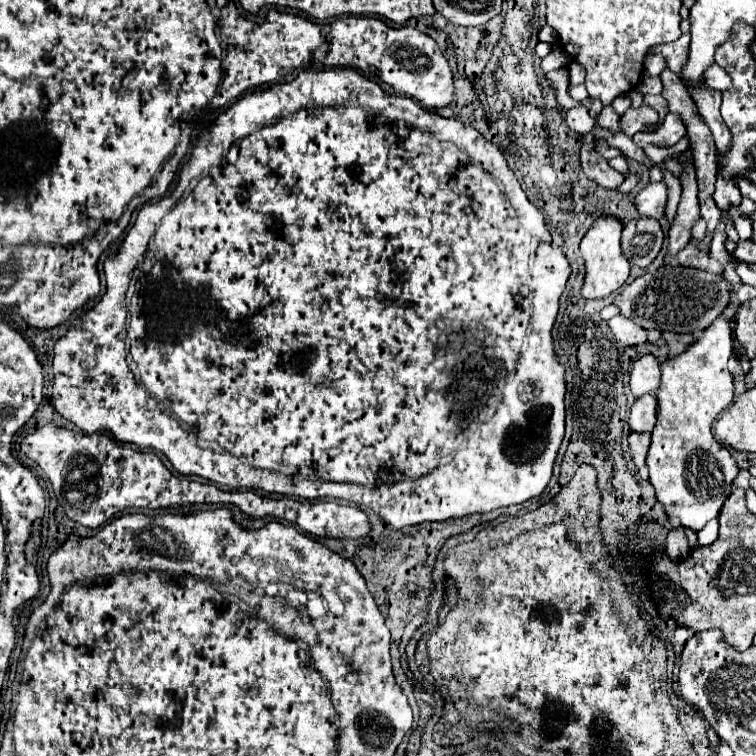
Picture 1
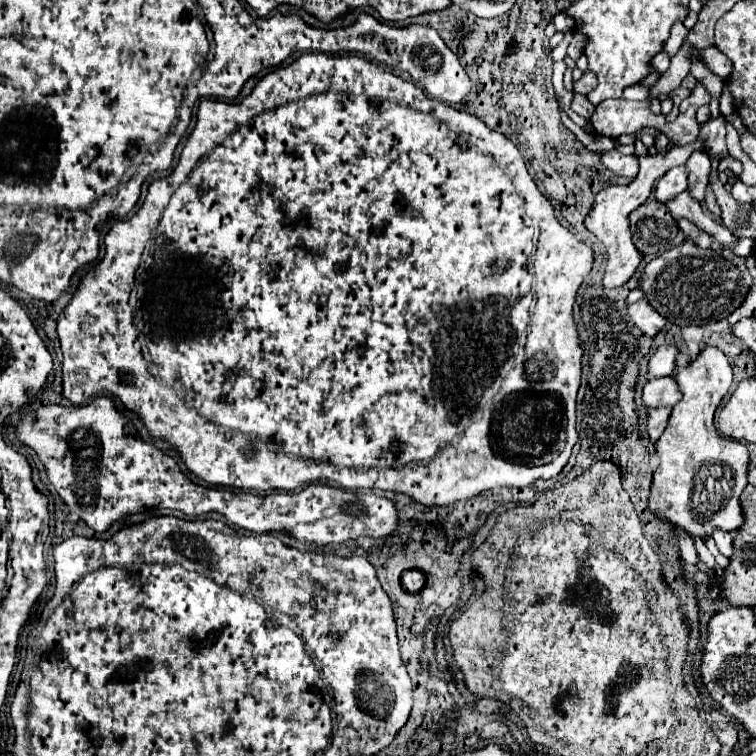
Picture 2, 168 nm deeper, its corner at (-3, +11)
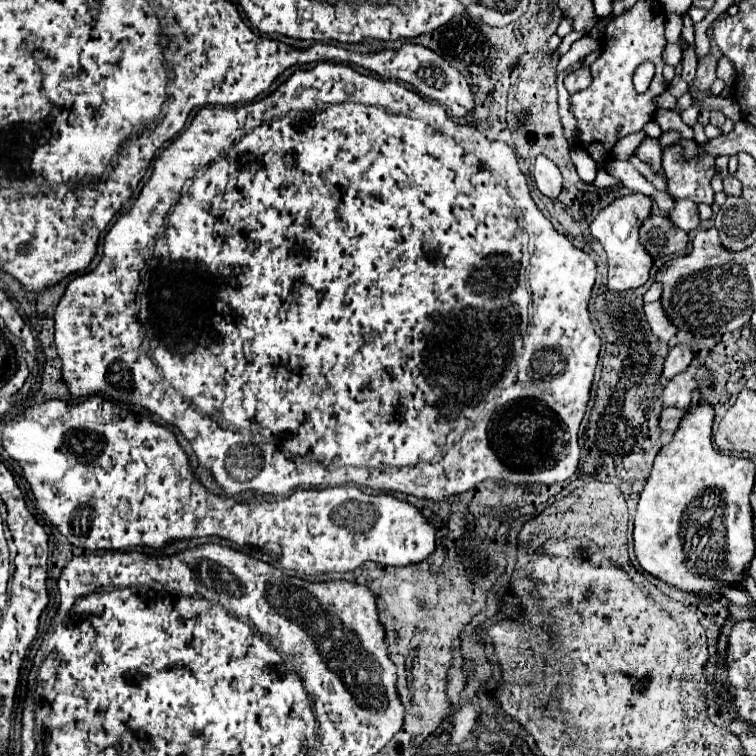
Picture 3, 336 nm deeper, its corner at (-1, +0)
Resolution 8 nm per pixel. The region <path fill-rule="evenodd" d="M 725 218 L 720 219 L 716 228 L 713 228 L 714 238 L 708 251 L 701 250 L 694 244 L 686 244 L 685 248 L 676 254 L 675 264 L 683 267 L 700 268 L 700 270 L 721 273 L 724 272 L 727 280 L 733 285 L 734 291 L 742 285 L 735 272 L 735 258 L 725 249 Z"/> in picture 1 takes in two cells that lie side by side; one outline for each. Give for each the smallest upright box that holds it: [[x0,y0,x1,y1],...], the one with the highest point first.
[[708,218,742,291],[675,244,724,273]]

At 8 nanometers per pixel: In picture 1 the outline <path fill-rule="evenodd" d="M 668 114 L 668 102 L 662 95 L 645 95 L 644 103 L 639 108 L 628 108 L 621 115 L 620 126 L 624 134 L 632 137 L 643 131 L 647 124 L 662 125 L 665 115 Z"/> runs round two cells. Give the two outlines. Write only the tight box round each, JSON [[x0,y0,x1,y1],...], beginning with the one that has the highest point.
[[644,95,668,125],[620,103,657,137]]

